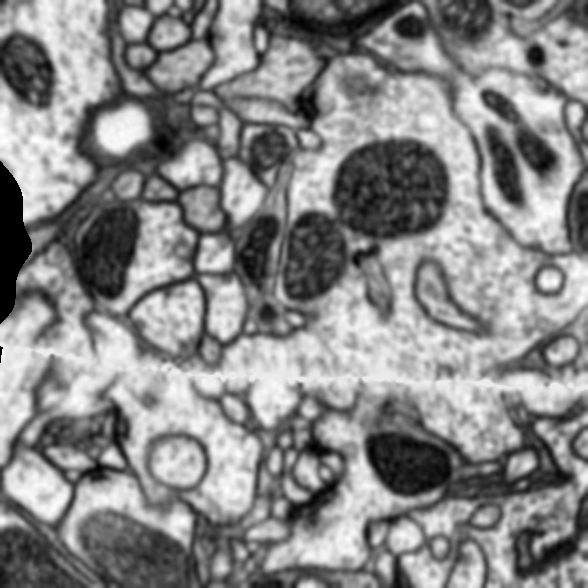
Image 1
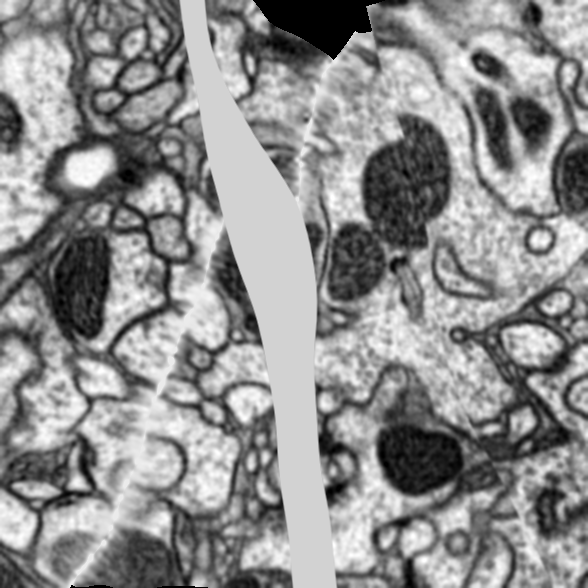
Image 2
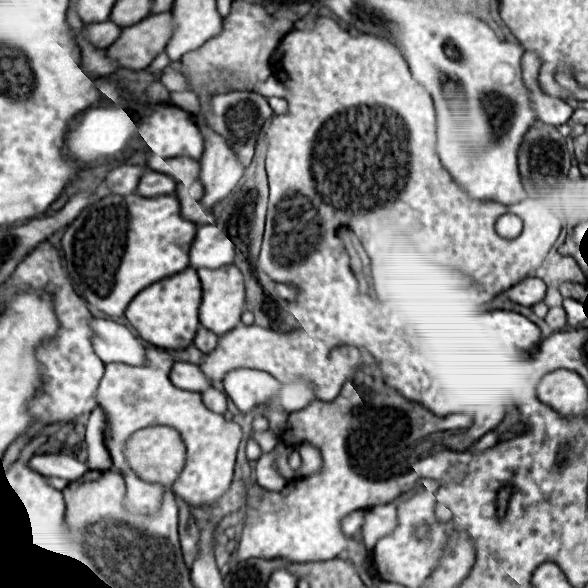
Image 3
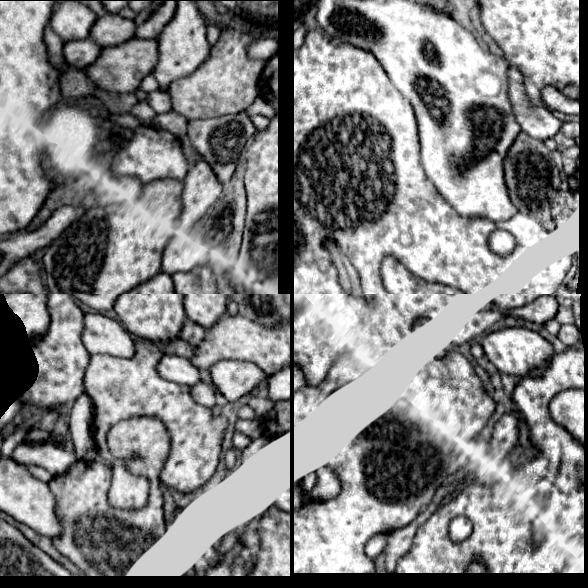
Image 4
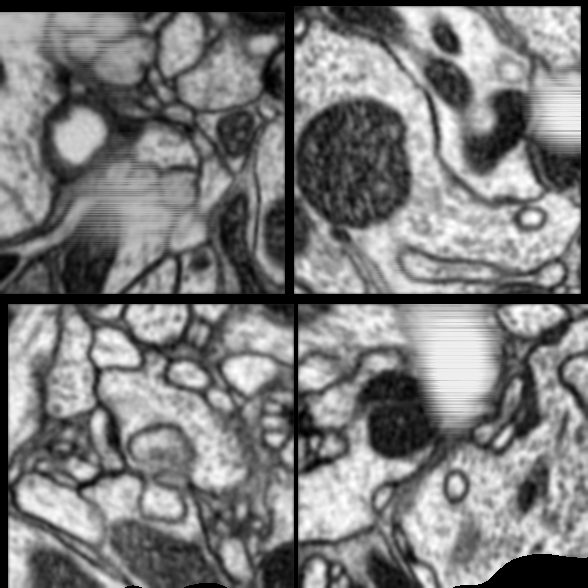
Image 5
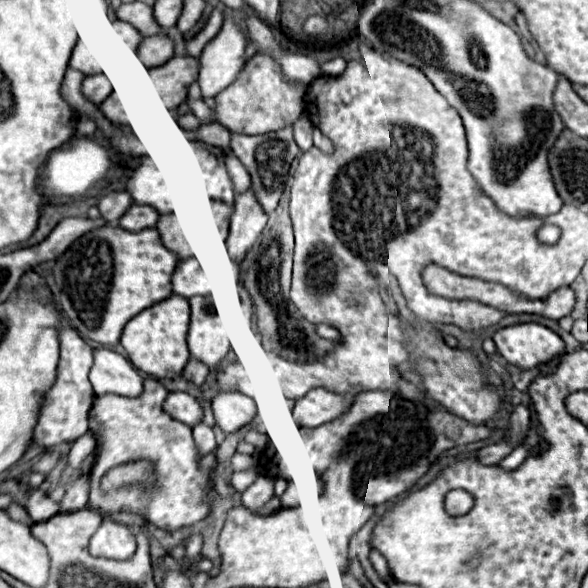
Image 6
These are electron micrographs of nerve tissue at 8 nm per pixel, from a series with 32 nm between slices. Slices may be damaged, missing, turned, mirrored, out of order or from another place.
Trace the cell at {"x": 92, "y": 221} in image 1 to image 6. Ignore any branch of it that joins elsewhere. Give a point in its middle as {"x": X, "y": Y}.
{"x": 110, "y": 275}

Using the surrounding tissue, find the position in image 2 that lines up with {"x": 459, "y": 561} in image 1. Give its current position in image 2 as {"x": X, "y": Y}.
{"x": 482, "y": 554}

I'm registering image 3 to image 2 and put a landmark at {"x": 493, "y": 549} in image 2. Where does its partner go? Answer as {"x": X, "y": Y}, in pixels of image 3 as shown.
{"x": 457, "y": 540}

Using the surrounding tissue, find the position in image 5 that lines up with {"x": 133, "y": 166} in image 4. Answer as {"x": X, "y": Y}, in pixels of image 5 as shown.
{"x": 149, "y": 156}

